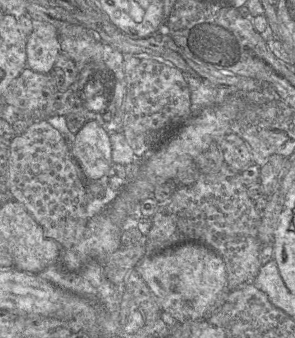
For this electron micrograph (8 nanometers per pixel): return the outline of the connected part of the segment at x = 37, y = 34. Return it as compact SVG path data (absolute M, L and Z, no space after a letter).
M33 20L33 30L26 40L27 67L49 74L61 53L57 28L48 22Z

